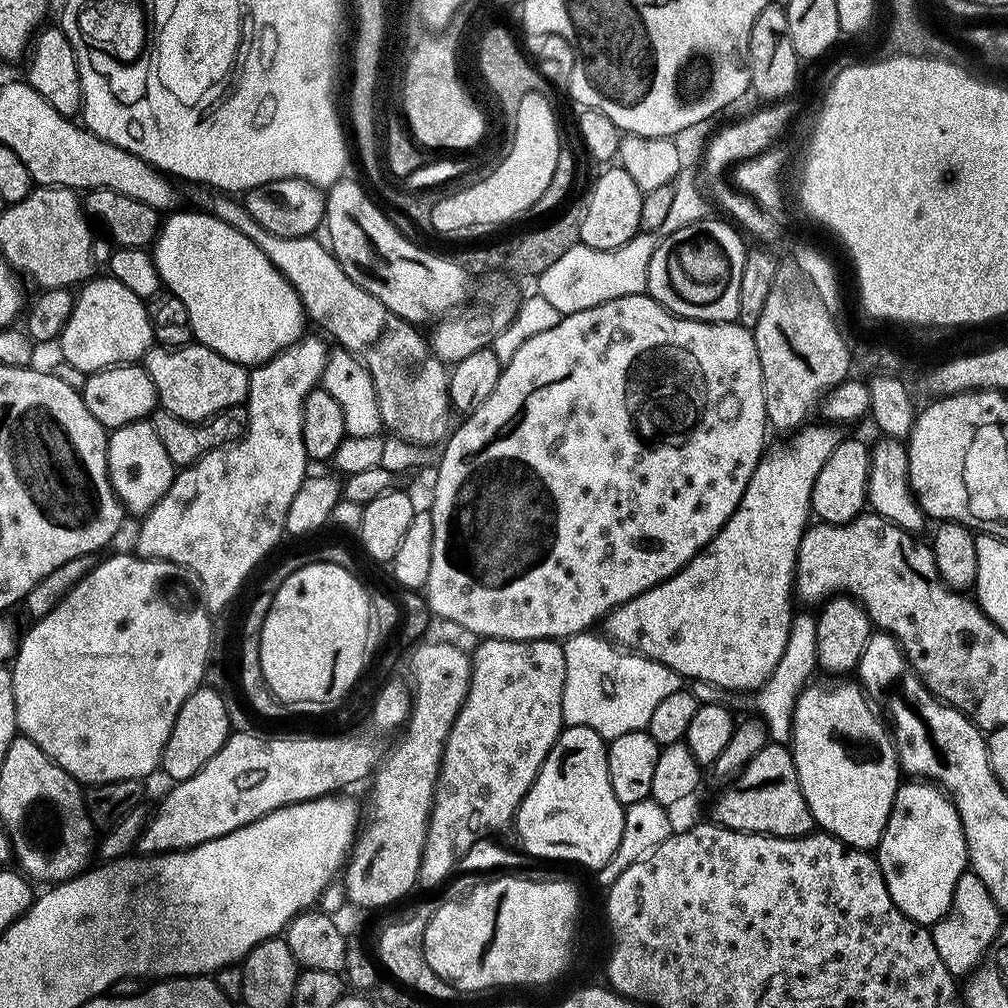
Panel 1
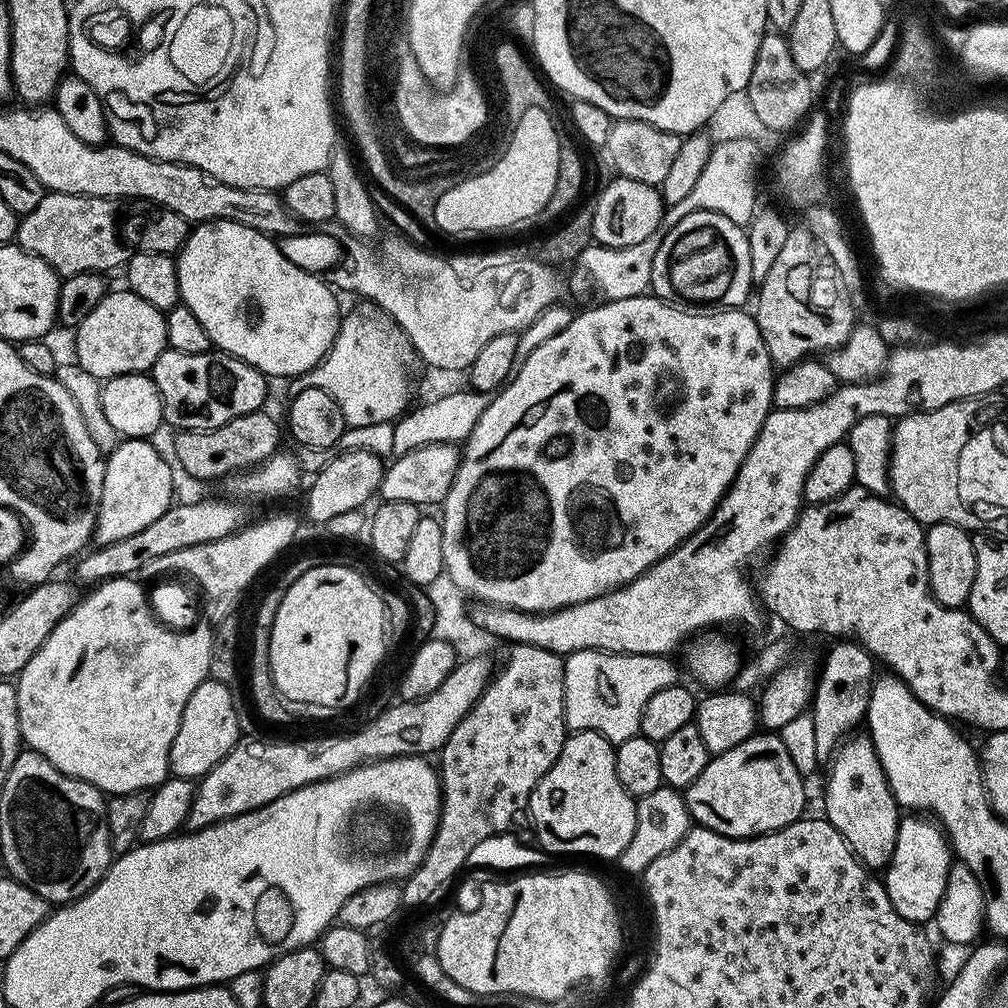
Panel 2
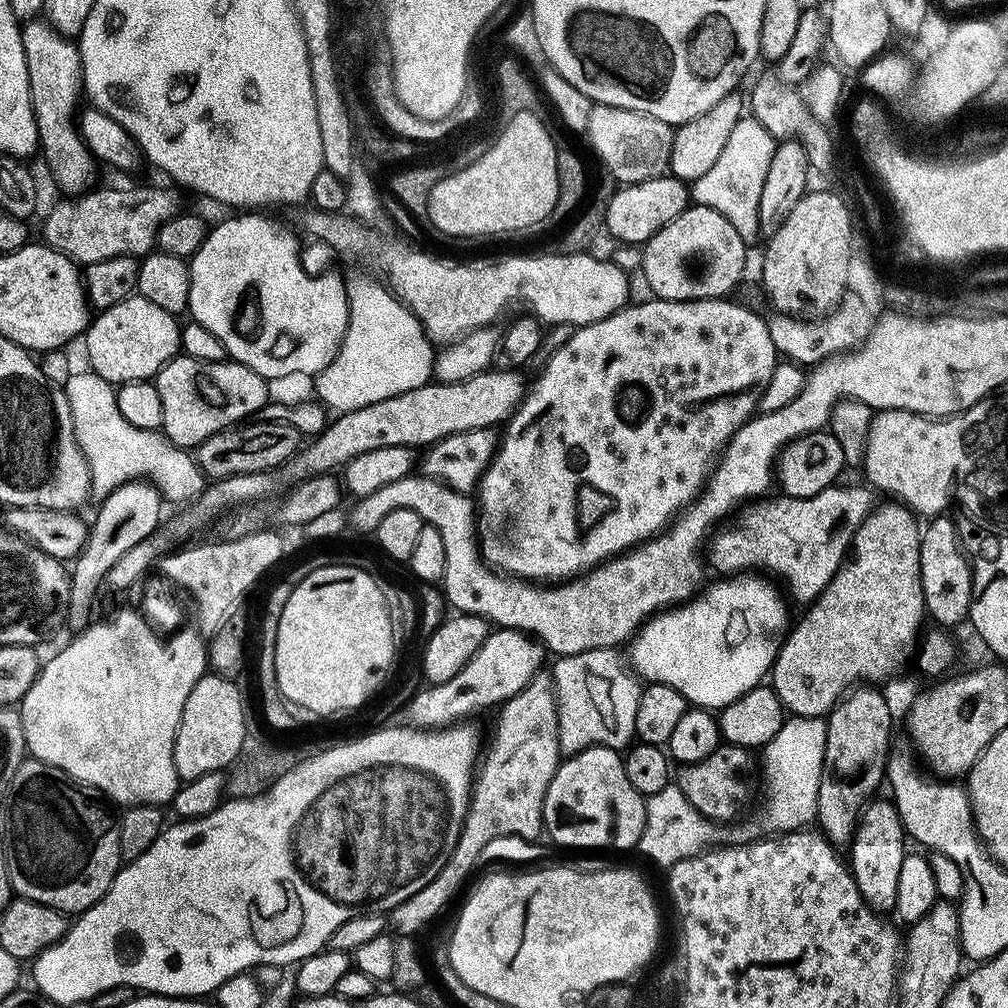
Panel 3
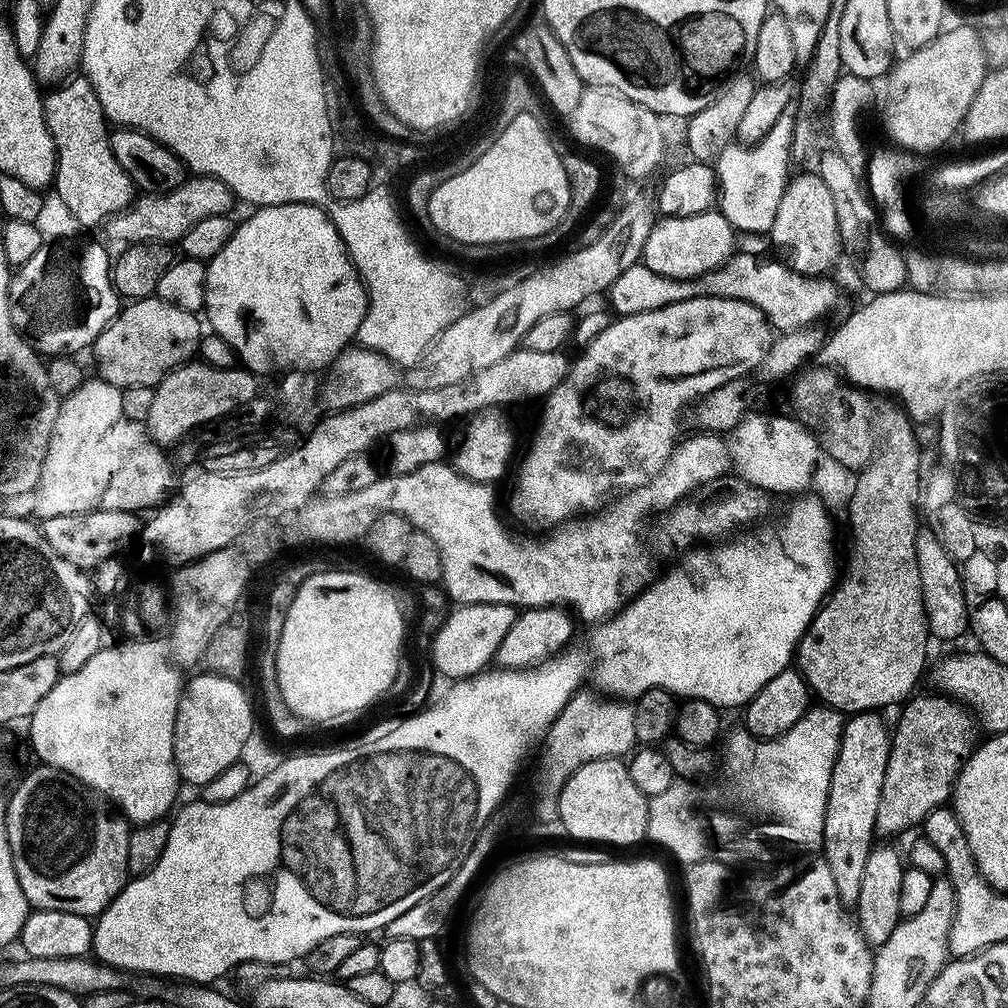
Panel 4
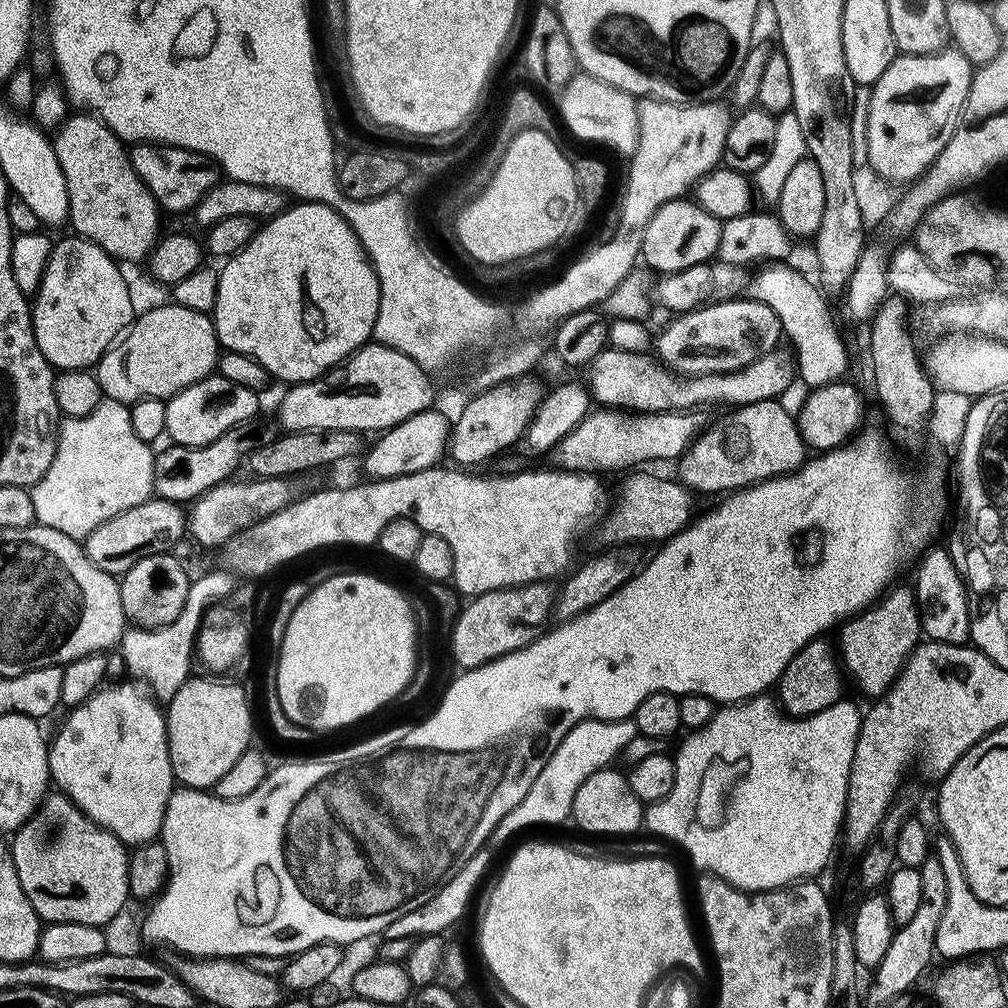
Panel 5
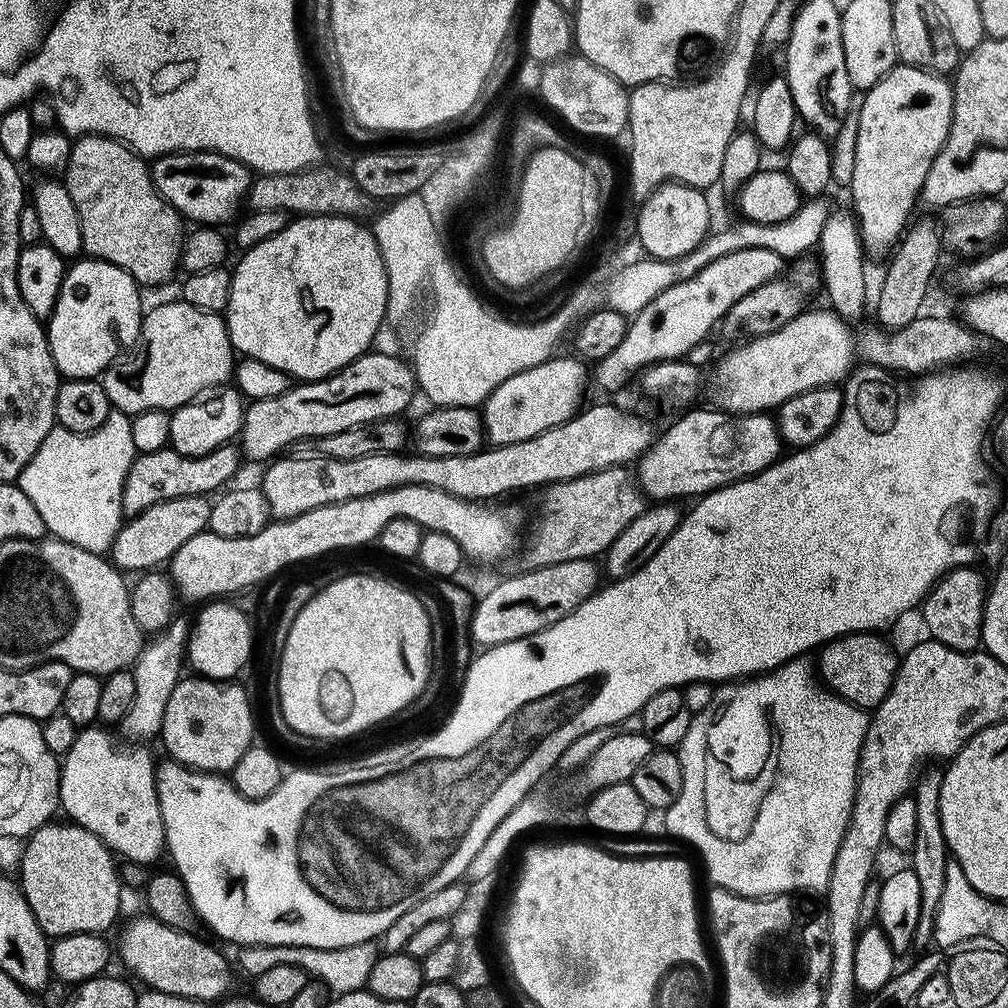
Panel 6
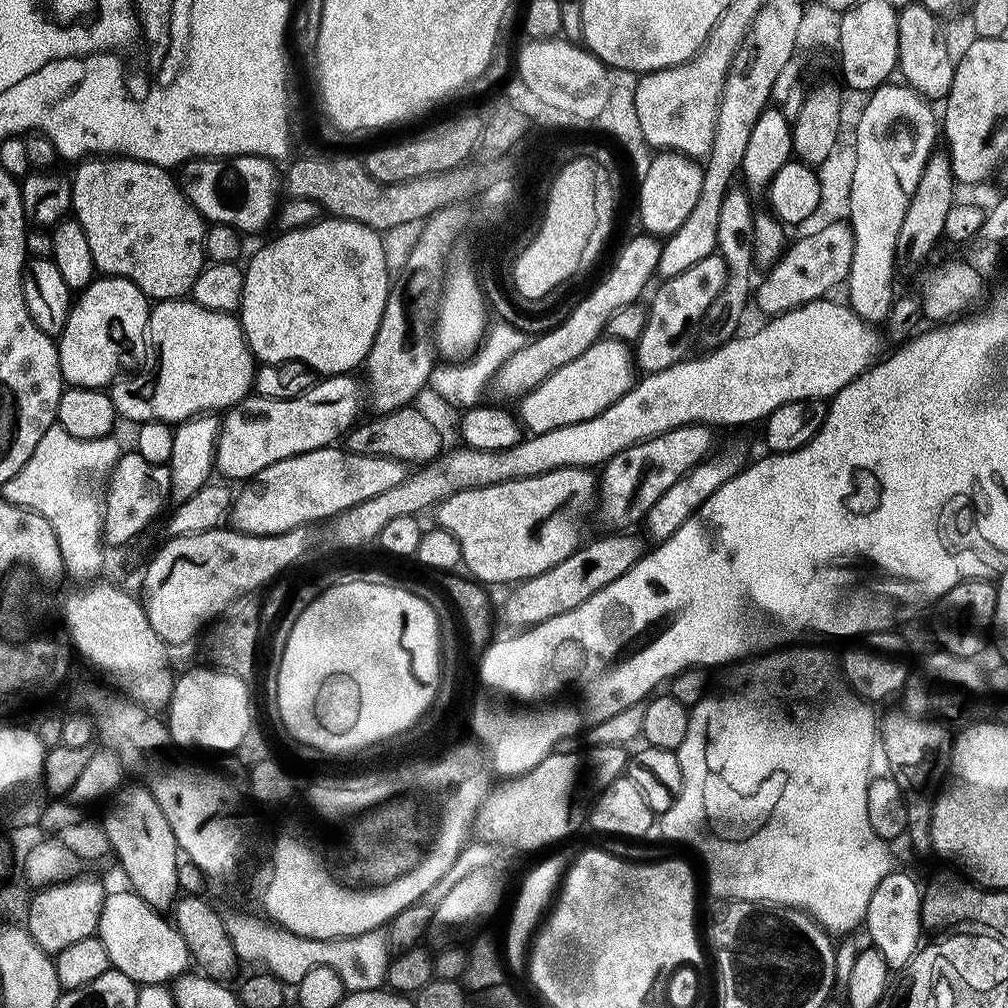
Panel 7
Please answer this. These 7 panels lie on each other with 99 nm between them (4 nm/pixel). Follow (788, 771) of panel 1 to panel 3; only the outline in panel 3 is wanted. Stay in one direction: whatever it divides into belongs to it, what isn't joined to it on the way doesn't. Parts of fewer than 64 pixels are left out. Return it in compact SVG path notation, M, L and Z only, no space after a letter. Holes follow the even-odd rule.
M721 743L720 747L710 754L710 758L702 758L697 764L685 764L675 773L675 787L685 790L696 788L694 803L698 811L707 820L736 820L744 812L744 807L752 800L752 791L758 788L758 764L752 761L753 753L736 744Z

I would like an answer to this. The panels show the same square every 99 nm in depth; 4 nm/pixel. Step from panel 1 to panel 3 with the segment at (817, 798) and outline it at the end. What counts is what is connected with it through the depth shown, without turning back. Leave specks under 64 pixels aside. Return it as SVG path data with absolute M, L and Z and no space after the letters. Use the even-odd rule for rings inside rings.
M888 798L880 799L873 799L860 814L856 832L850 841L850 849L852 848L850 867L864 901L875 912L888 914L896 906L898 873L902 871L902 862L906 855L906 849L904 849L906 833L895 803Z

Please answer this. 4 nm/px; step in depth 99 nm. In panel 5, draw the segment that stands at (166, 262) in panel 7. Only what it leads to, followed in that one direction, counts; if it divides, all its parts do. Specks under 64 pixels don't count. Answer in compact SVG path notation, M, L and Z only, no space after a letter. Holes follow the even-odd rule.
M76 114L80 116L69 115L67 119L58 128L55 129L54 139L52 140L52 149L58 154L58 162L62 166L62 174L66 174L66 190L68 191L68 220L72 224L71 231L77 236L82 236L96 243L102 250L108 252L112 258L117 261L136 261L141 263L145 261L156 247L160 238L160 207L155 198L150 194L149 188L140 181L138 174L134 173L133 164L128 160L128 152L119 136L114 135L104 123L92 114Z

